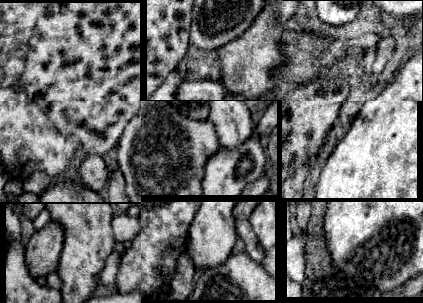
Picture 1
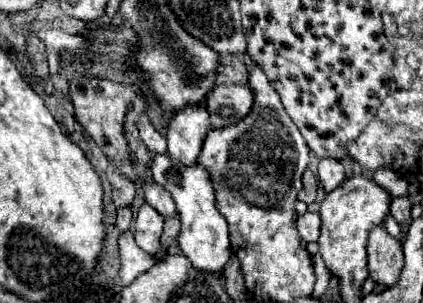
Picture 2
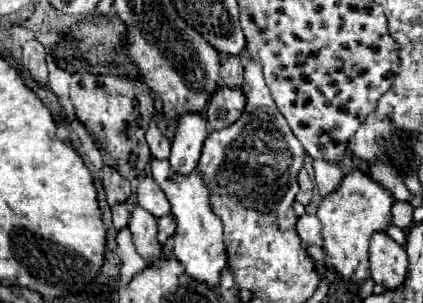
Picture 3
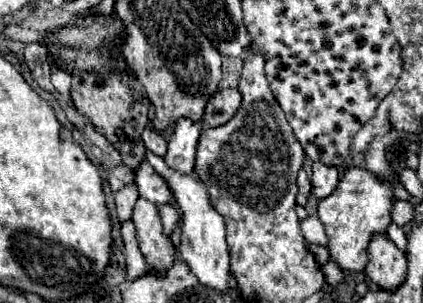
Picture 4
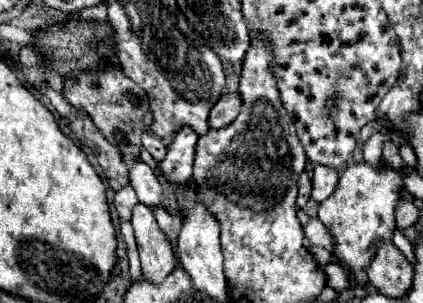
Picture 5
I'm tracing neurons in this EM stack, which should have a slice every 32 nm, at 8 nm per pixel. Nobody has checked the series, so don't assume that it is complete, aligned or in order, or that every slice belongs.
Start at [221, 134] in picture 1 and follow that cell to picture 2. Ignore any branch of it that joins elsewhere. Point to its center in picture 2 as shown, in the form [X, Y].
[191, 125]

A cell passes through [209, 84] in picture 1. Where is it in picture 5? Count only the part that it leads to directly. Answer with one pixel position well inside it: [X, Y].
[228, 109]

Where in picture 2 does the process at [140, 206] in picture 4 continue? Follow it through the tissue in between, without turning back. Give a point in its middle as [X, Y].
[149, 226]

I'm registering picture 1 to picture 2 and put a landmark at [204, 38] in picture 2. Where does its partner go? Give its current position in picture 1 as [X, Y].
[226, 36]

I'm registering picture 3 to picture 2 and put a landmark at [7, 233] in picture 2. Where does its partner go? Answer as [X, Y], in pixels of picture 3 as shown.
[6, 231]

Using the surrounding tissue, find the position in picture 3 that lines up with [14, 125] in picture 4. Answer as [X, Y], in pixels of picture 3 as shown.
[8, 127]

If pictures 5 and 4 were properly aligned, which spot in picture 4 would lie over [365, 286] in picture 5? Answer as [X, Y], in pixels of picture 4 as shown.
[362, 283]

